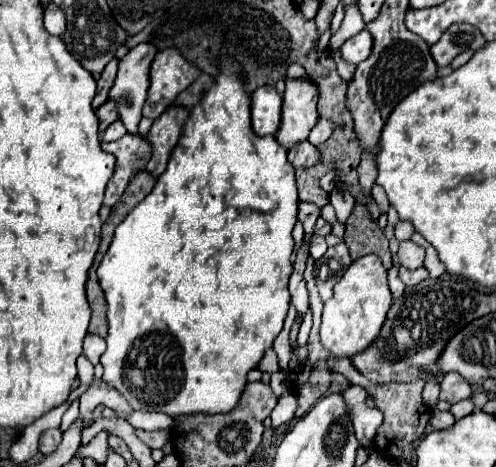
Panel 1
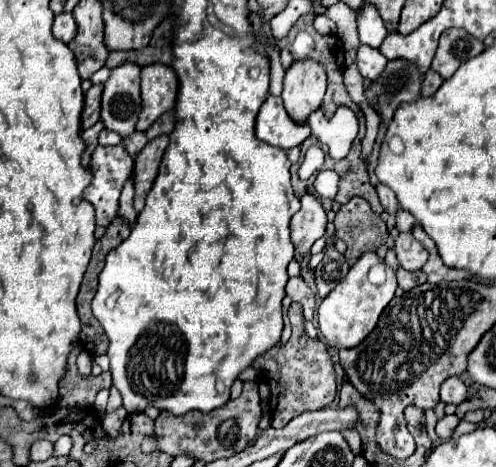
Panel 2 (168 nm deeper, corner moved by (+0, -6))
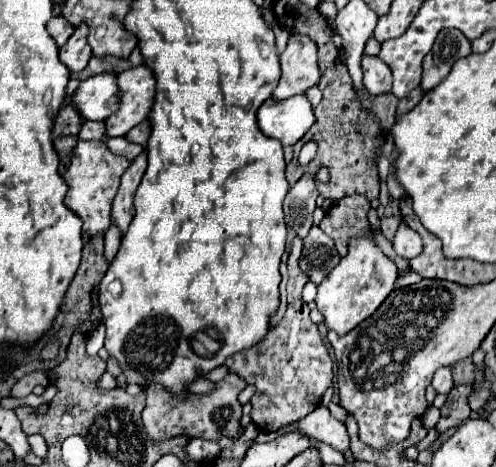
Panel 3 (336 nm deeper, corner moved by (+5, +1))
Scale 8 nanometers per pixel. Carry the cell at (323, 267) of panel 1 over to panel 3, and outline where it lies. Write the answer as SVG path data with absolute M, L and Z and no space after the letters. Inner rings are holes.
M313 226L309 230L309 234L303 238L305 248L301 254L301 270L315 282L319 284L323 280L323 276L327 276L331 272L331 268L335 268L341 260L341 256L335 252L335 244L333 240L319 228Z

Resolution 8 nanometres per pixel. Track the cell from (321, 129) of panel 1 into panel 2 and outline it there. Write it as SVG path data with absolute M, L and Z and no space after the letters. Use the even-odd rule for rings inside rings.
M340 107L332 119L326 119L322 109L308 117L312 135L328 149L332 159L344 159L352 147L352 141L358 135L356 113L348 107Z

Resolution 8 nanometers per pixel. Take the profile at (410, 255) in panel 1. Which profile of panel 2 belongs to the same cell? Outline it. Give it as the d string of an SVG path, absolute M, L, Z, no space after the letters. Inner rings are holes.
M400 233L396 237L396 255L400 265L406 271L418 271L424 267L426 259L428 259L428 251L422 247L420 241L416 241L412 237L412 233Z

